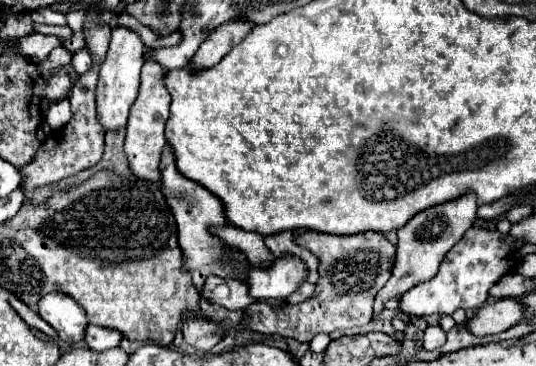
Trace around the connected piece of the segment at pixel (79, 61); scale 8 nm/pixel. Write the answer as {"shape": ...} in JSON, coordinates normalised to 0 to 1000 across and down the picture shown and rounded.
{"shape":[[[153,128],[149,139],[142,139],[142,145],[134,150],[134,189],[138,189],[146,205],[153,205],[153,199],[160,199],[160,194],[168,189],[168,145],[164,145],[160,128]]]}

